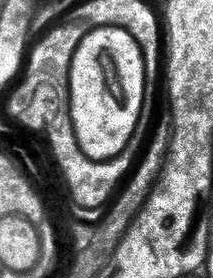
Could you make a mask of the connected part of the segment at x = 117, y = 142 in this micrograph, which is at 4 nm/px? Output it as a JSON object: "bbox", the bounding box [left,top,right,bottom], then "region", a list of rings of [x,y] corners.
{"bbox":[69,27,147,161],"region":[[[93,27],[79,43],[69,76],[69,110],[75,139],[79,139],[83,155],[92,161],[120,158],[132,143],[145,109],[145,68],[147,62],[139,43],[122,29]]]}

